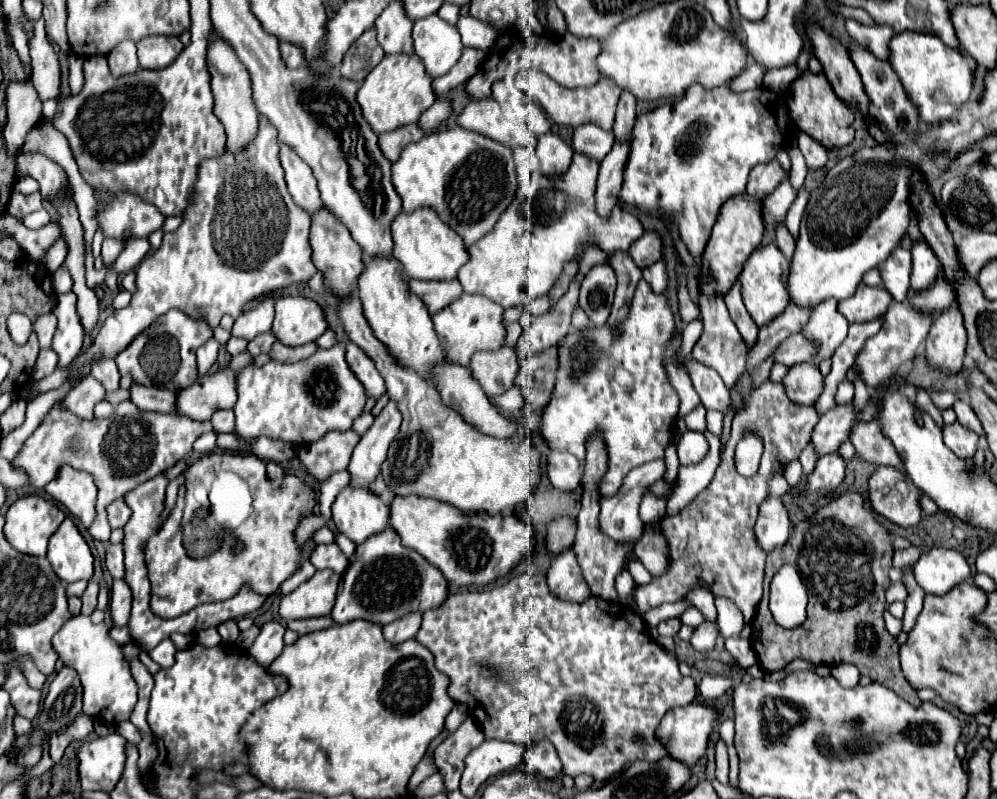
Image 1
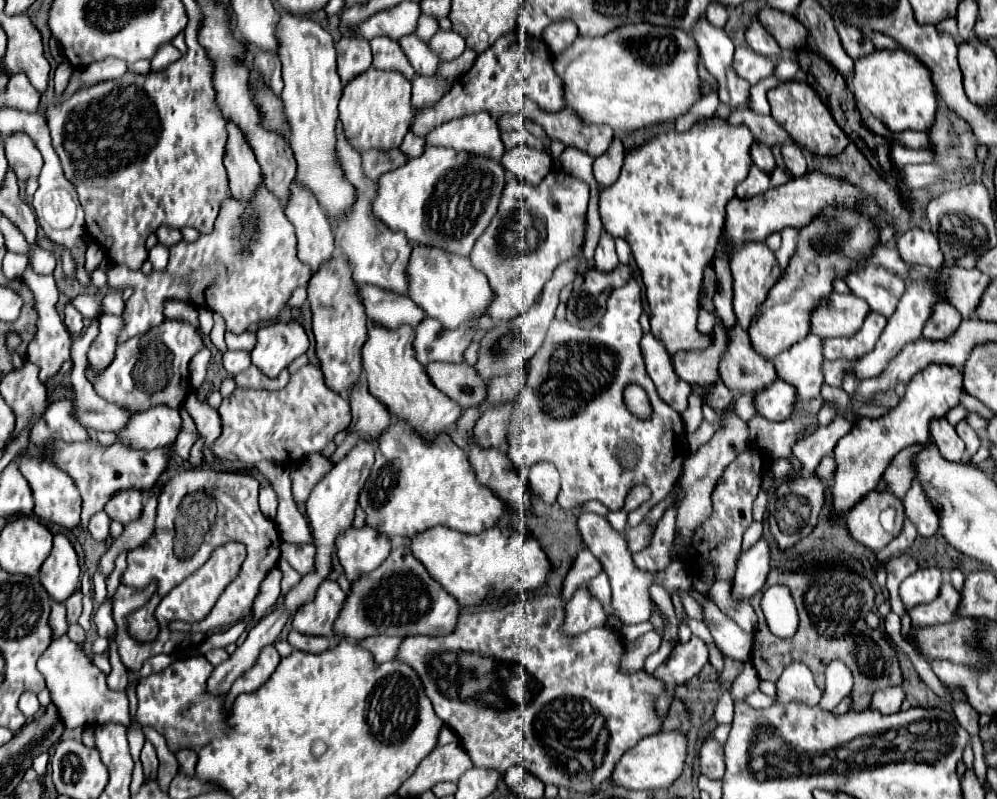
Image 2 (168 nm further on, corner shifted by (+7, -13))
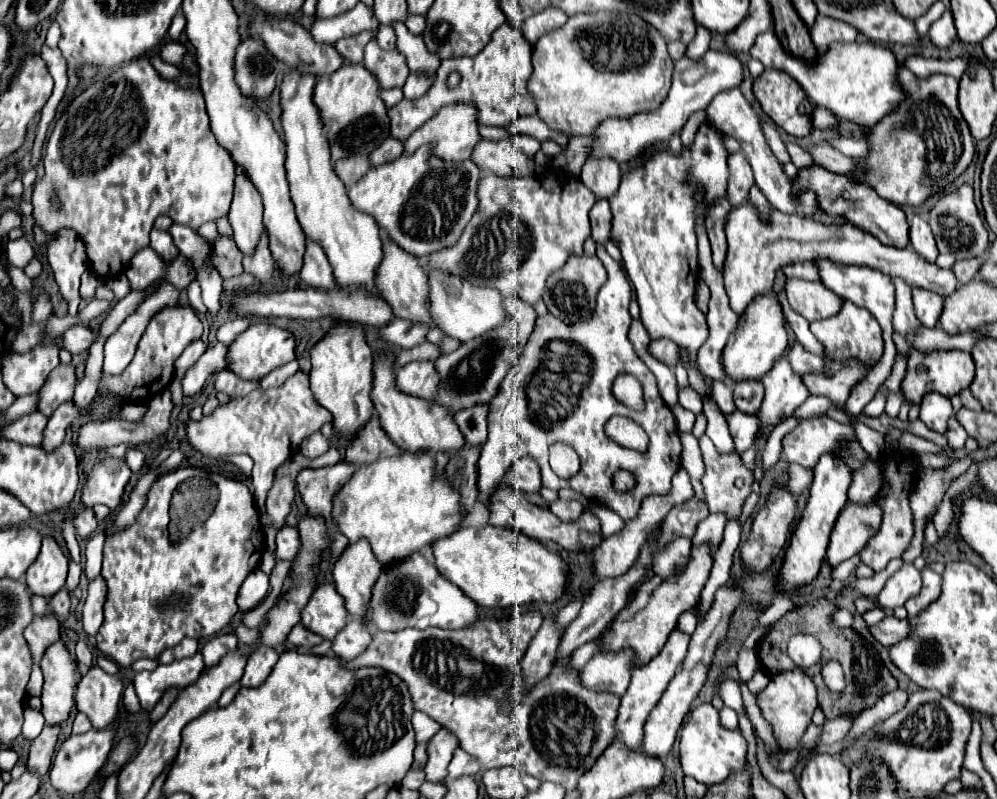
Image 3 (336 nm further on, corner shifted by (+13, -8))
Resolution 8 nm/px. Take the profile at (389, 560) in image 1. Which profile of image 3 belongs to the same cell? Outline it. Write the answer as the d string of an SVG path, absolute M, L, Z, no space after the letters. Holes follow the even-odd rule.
M419 552L411 558L405 558L403 564L383 568L371 598L371 624L379 630L403 630L403 628L419 628L425 630L429 626L439 628L463 628L471 626L479 620L479 604L475 604L469 596L461 592L453 582L443 578L439 570L423 558Z

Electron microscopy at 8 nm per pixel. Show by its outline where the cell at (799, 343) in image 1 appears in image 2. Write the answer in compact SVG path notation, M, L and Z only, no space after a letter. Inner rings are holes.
M737 325L737 329L727 331L727 335L729 349L721 359L721 379L733 393L765 389L765 385L779 379L773 363L751 349L747 331Z

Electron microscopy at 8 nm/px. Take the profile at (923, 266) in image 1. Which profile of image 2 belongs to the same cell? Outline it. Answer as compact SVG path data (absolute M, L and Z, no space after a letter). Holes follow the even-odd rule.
M917 227L899 237L897 251L901 253L901 257L905 257L905 261L909 261L909 265L925 265L937 269L943 263L943 253L935 235Z

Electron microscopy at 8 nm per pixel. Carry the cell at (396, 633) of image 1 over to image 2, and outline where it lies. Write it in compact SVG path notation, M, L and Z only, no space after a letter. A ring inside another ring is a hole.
M377 635L377 637L367 637L361 641L361 647L373 653L377 663L385 663L397 657L397 649L401 645L401 637L387 637L387 635Z

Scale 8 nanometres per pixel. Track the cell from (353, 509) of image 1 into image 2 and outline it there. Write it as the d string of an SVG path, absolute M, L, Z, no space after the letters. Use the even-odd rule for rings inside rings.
M349 527L341 537L337 537L337 557L349 581L355 581L363 573L377 569L391 551L391 541L381 537L377 529Z

